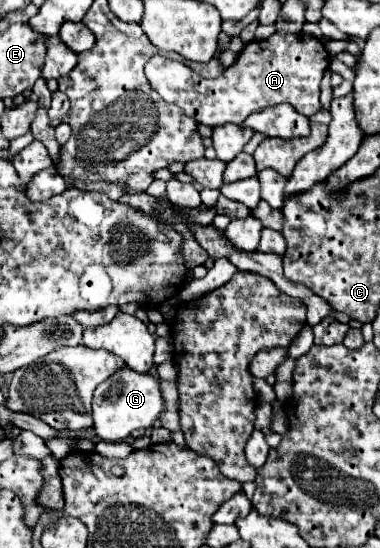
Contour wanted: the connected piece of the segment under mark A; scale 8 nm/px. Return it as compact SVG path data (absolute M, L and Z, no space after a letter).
M276 31L264 41L244 45L236 63L216 79L202 79L184 63L164 59L162 55L150 57L144 71L166 103L178 105L196 123L216 127L222 123L240 125L248 115L280 103L290 103L306 117L314 115L320 111L320 81L328 65L330 55L320 39L308 33Z

